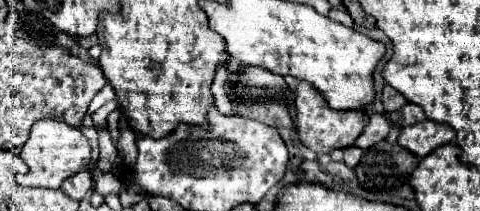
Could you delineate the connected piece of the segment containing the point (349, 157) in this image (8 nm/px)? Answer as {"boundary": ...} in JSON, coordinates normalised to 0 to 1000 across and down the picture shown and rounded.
{"boundary":[[[727,692],[727,701],[719,701],[715,711],[715,768],[727,787],[727,796],[740,796],[744,777],[748,777],[748,758],[752,758],[752,730],[756,730],[756,711],[752,701],[744,701],[744,692]]]}

